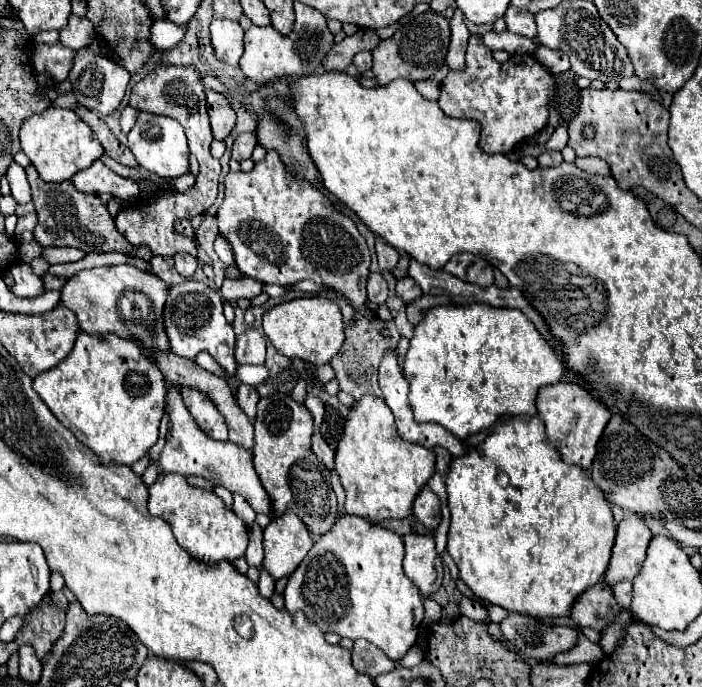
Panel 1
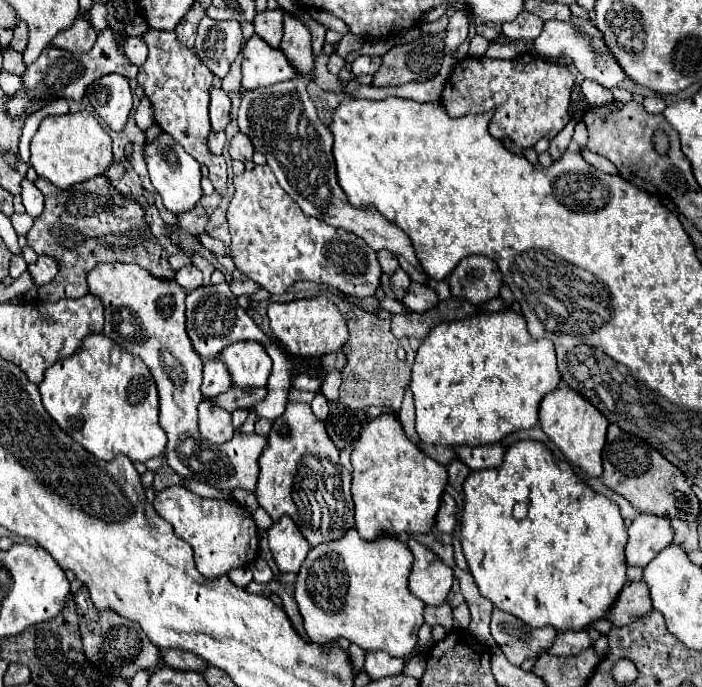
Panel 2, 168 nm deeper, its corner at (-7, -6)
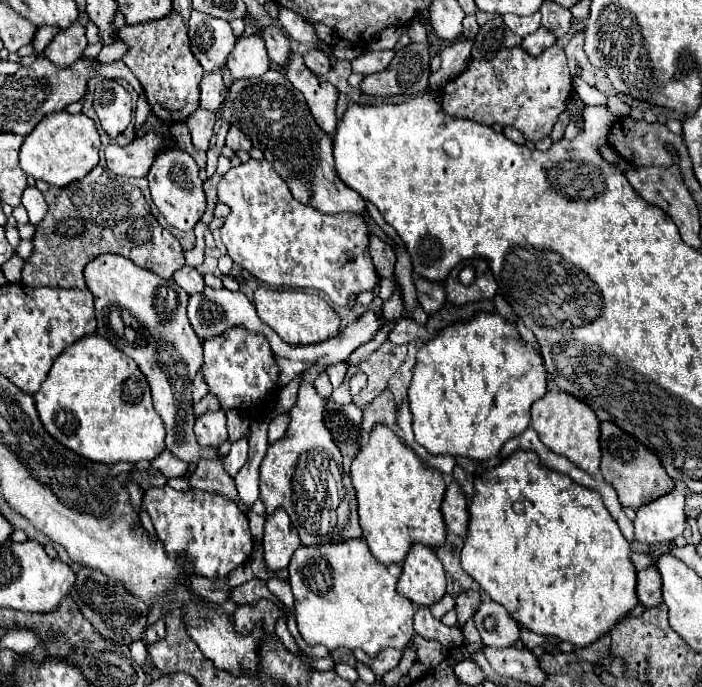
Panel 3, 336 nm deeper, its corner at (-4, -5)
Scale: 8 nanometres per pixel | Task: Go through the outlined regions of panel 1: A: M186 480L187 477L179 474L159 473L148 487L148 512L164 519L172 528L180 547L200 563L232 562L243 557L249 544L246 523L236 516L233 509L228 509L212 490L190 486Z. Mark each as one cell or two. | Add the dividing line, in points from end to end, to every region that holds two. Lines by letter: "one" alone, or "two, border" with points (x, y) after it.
A: one

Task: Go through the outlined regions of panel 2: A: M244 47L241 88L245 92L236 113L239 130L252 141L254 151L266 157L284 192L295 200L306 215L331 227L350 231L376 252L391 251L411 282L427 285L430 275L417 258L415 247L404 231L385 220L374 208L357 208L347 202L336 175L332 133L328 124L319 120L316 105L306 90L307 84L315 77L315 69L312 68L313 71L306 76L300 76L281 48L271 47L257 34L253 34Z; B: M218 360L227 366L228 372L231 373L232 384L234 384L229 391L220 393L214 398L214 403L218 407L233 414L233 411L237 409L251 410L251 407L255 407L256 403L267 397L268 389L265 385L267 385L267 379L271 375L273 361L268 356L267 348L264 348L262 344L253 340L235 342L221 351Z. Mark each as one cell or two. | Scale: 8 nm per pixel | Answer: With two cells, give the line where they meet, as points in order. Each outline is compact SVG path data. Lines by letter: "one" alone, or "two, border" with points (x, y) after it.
A: two, border (299, 76), (272, 84), (245, 91)
B: two, border (234, 386), (245, 389), (264, 386)

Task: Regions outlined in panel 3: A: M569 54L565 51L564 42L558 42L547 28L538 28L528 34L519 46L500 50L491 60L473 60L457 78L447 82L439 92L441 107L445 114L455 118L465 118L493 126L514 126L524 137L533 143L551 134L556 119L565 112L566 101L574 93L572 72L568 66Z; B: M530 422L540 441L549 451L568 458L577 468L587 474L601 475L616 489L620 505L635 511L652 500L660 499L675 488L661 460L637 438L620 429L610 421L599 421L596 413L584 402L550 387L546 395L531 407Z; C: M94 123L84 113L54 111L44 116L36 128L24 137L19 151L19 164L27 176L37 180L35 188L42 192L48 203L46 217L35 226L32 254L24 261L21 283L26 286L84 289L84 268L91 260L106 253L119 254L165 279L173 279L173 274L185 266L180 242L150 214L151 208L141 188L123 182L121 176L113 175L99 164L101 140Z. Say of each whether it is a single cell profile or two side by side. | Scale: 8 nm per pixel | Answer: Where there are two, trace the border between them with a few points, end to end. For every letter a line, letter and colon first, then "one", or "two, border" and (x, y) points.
A: two, border (557, 42), (544, 49), (537, 56), (531, 55), (520, 47)
B: two, border (601, 421), (599, 423), (598, 437), (600, 444), (598, 471), (600, 473)
C: two, border (98, 162), (80, 179), (63, 186), (53, 185), (42, 180), (37, 181)

